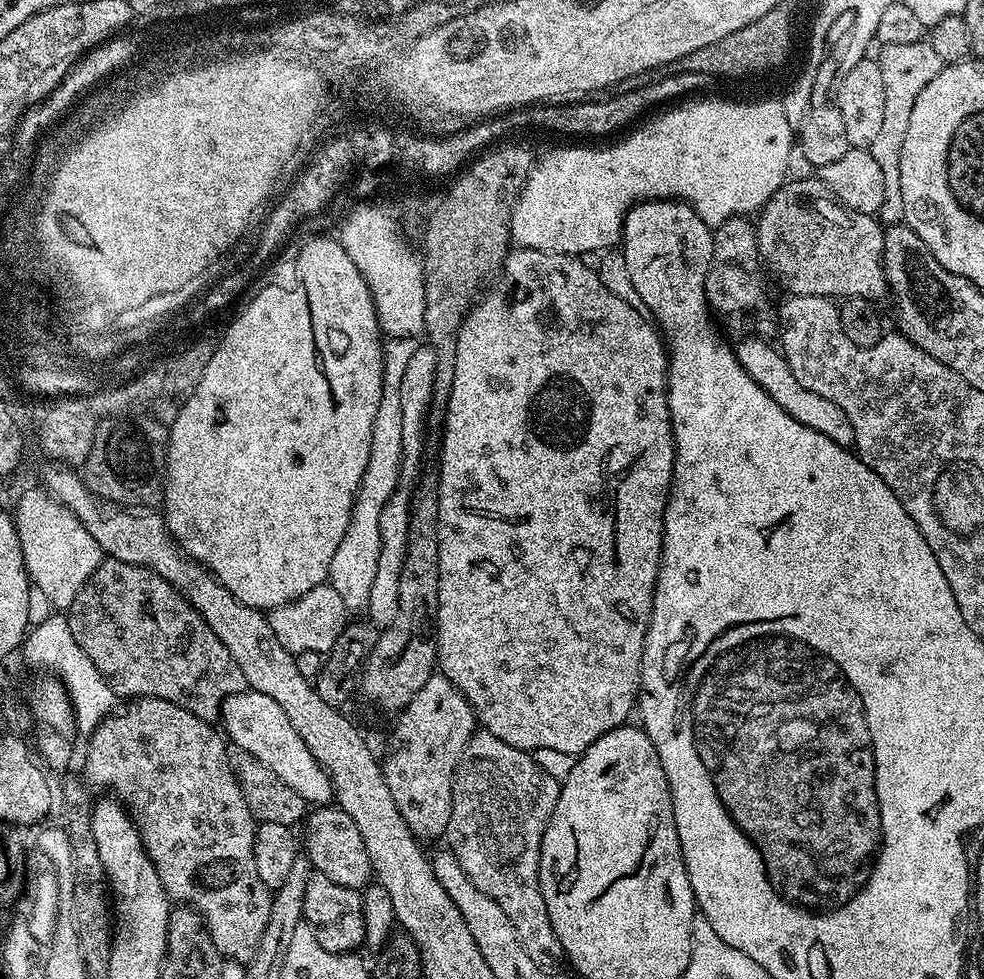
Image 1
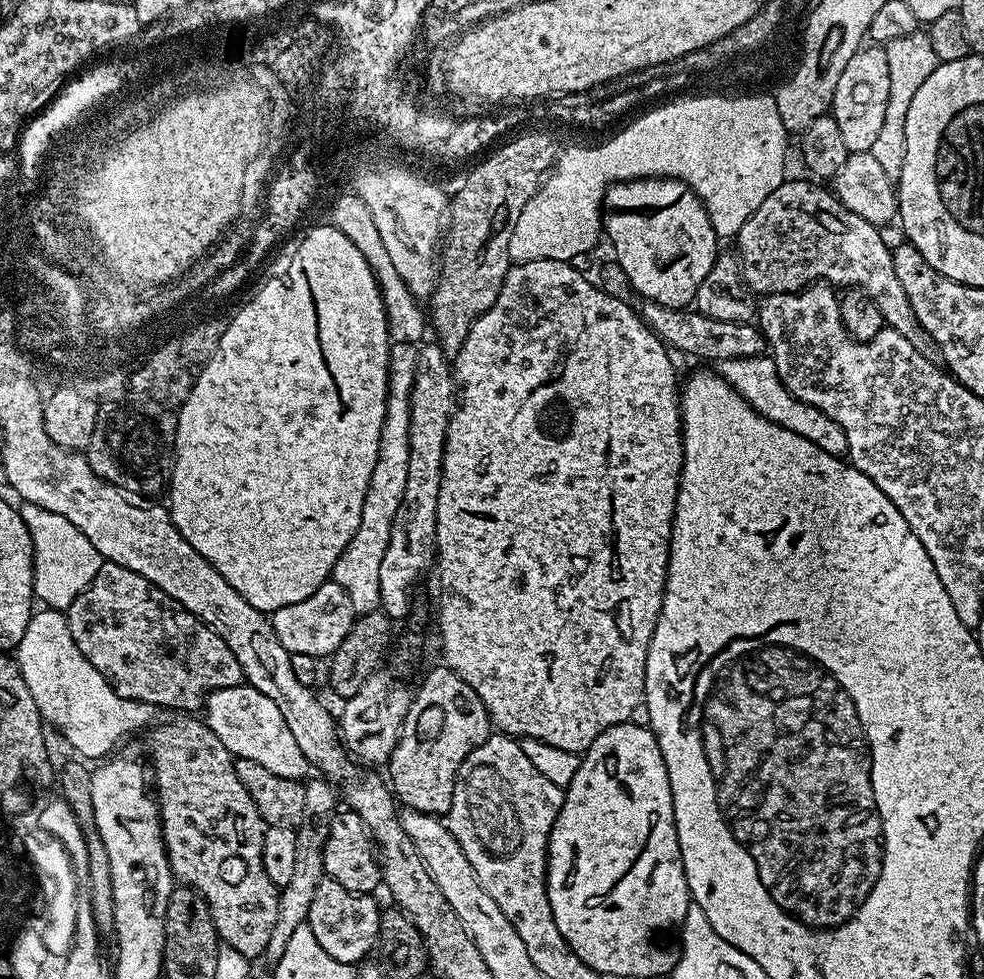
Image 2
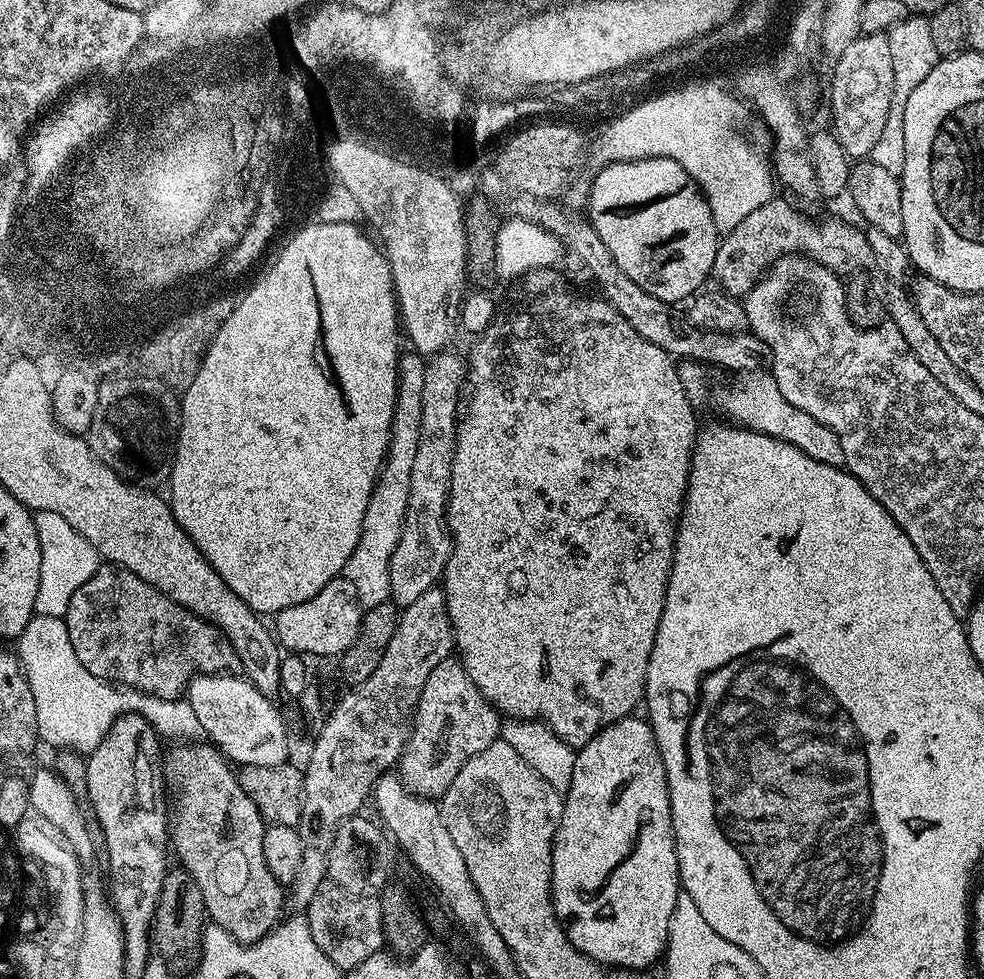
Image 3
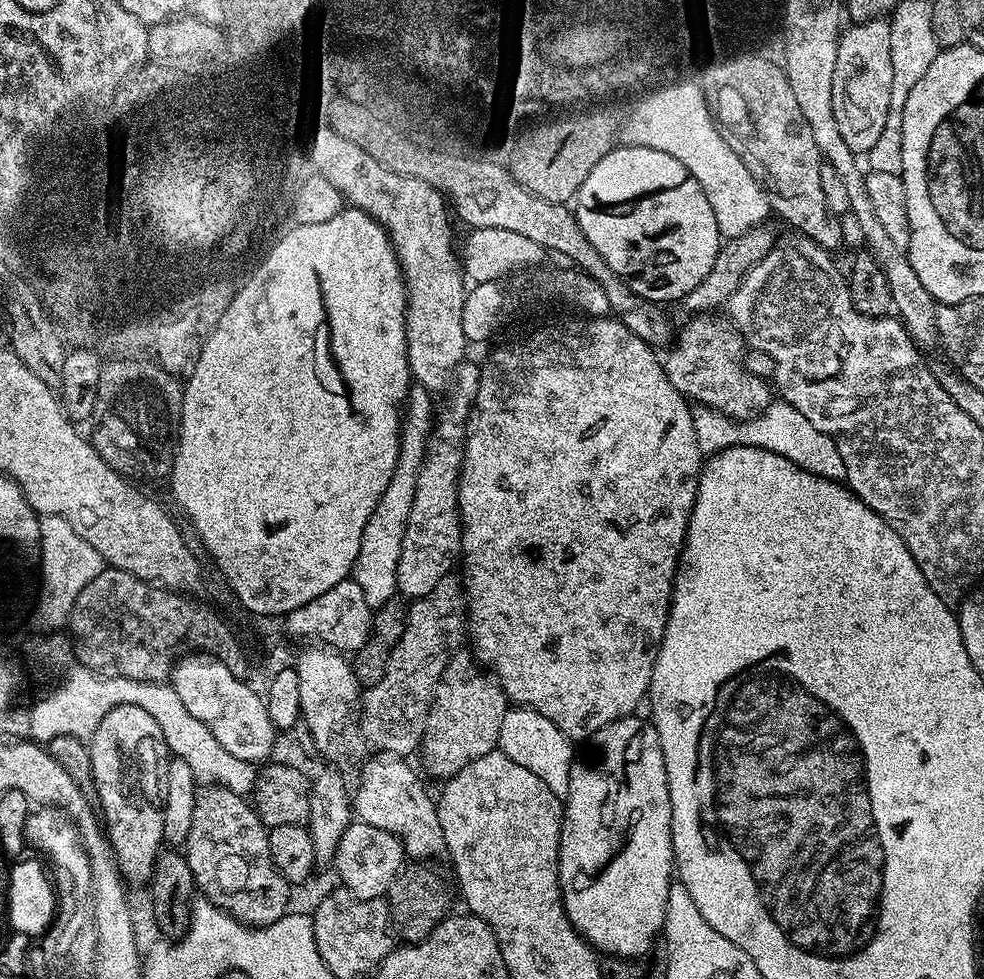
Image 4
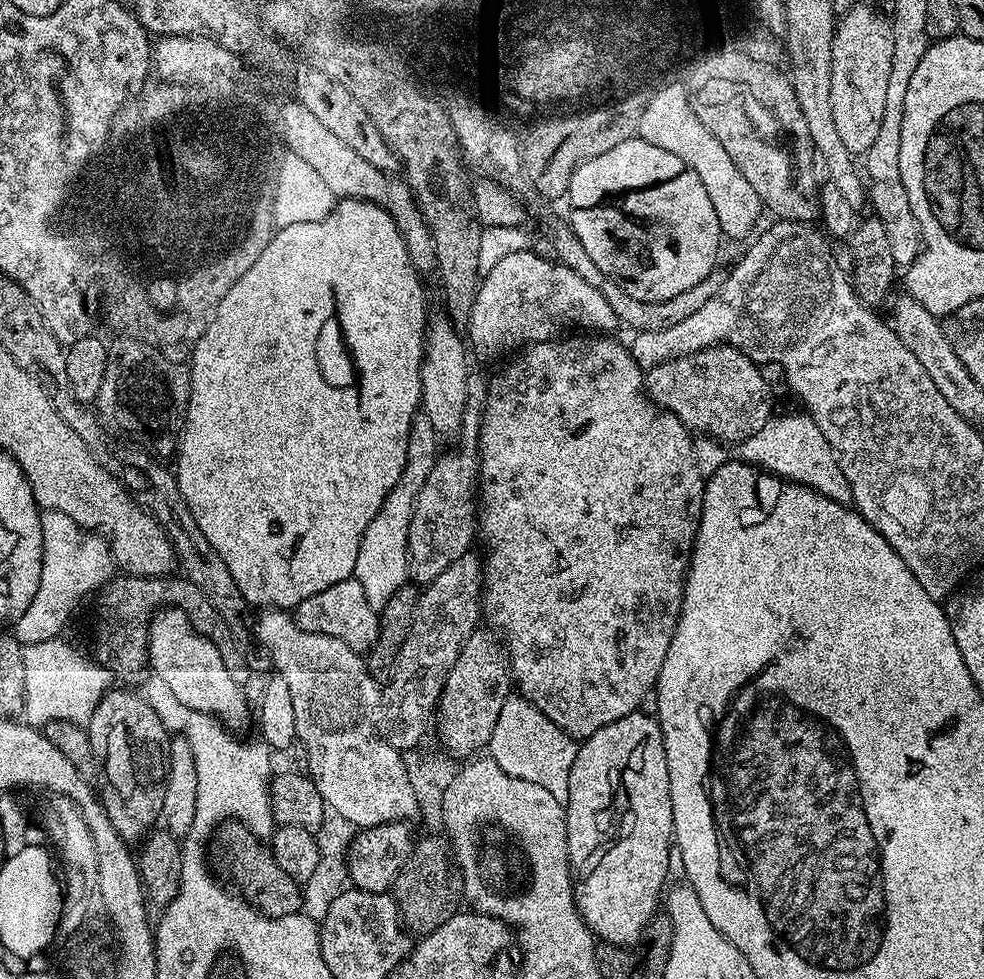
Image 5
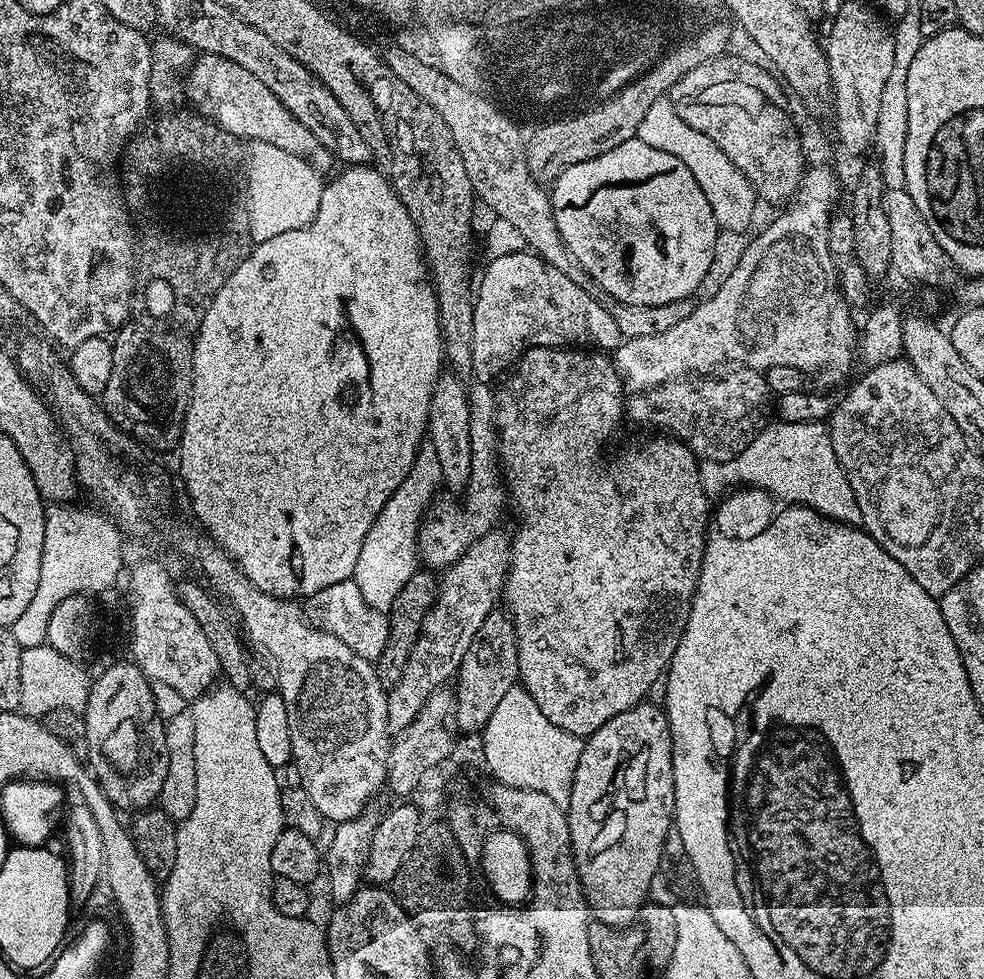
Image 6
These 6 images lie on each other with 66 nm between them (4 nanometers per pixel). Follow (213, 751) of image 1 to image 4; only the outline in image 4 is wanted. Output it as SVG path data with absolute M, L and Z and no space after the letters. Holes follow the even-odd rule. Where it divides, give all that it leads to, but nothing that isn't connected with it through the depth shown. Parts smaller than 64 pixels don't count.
M223 786L205 788L208 789L205 792L203 789L196 797L189 836L182 845L197 889L202 893L203 899L209 900L215 908L221 908L240 924L246 924L250 928L265 928L278 922L283 916L289 915L287 899L293 896L294 892L270 858L268 829L260 821L255 807L241 793L232 792Z

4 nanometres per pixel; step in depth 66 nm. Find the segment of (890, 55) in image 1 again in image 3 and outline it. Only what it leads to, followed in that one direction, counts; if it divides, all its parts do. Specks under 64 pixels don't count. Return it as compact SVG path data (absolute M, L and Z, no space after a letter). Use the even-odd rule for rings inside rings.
M909 14L886 35L890 42L890 54L894 65L894 94L890 98L890 115L886 117L886 126L882 129L870 158L878 166L885 168L889 174L900 177L906 166L906 98L914 94L914 89L926 79L926 74L930 74L930 70L934 70L934 66L942 57L934 48L927 15Z

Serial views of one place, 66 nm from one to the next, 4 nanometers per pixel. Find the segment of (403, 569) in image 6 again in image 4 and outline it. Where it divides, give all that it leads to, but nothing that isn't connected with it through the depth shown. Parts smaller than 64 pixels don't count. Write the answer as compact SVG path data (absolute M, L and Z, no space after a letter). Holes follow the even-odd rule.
M417 382L408 386L408 398L402 408L400 425L400 449L398 462L394 466L394 478L390 486L378 498L374 514L362 528L362 546L358 546L358 558L352 568L351 579L362 586L362 594L373 610L381 608L387 600L397 595L398 558L402 558L402 538L406 534L406 522L410 518L410 506L414 506L414 486L418 486L418 470L422 470L424 455L428 449L428 440L432 436L434 423L433 393Z

